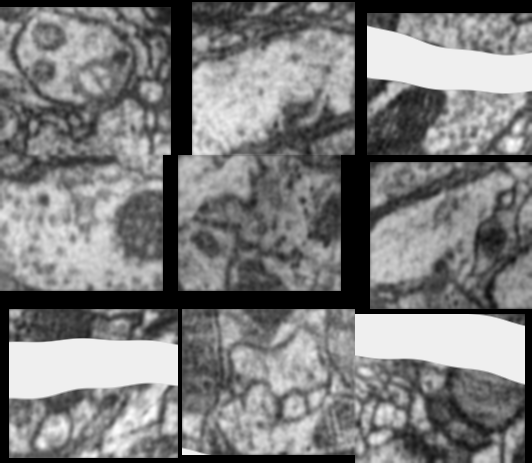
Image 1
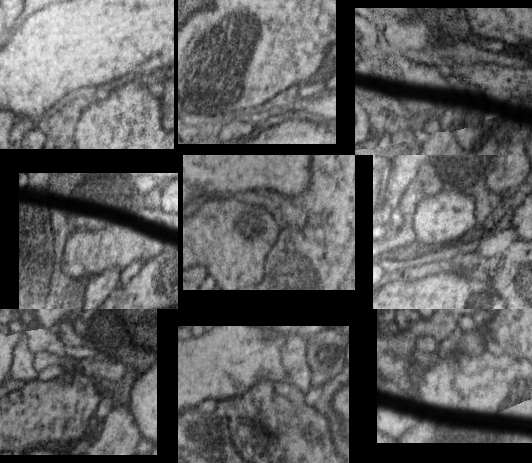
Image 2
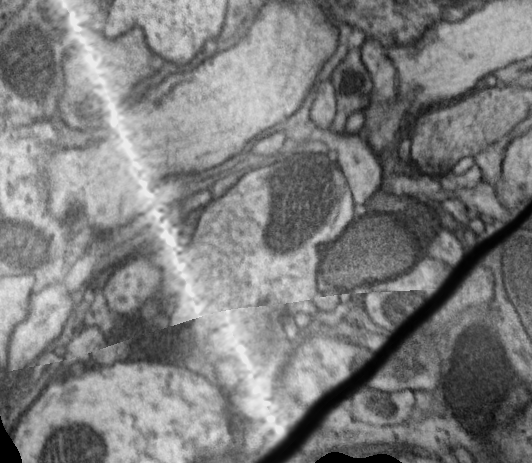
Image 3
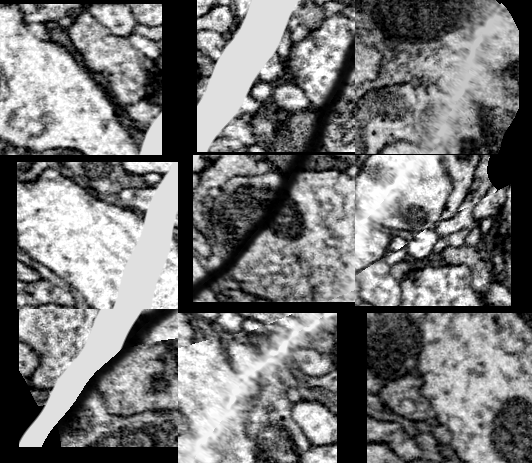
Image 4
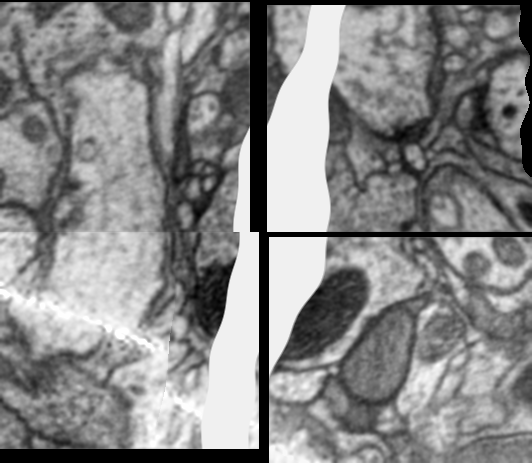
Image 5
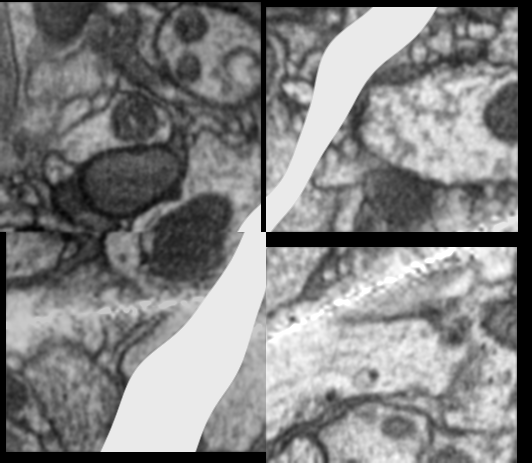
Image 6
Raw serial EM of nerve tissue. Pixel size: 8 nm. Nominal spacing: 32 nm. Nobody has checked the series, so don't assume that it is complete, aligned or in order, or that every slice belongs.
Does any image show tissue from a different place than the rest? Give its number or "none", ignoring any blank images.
none

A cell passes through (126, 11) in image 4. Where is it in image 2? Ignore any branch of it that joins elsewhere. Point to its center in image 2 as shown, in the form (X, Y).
(22, 369)

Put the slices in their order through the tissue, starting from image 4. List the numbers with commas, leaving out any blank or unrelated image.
4, 1, 5, 6, 3, 2

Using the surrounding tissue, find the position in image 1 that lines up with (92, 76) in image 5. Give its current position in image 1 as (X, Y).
(249, 183)

